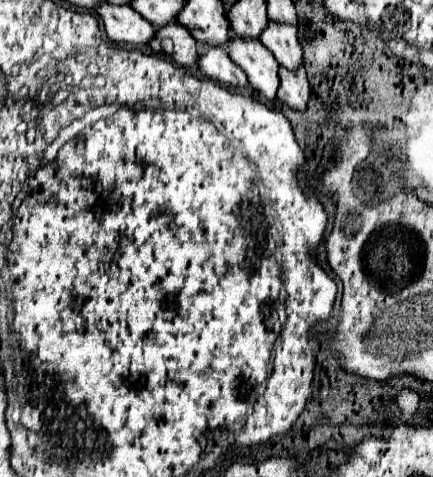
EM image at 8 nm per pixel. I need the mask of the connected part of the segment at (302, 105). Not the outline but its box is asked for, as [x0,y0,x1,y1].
[278,68,310,112]

